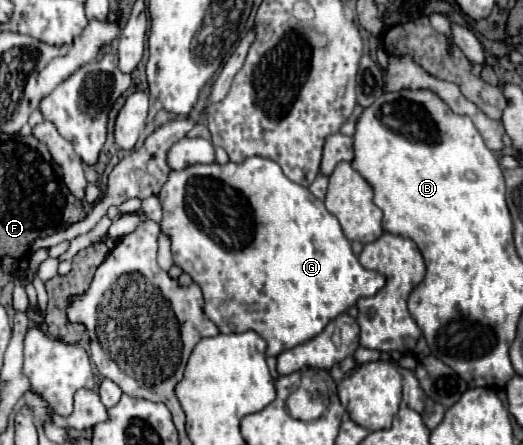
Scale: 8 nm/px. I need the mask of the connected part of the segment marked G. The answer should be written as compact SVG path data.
M250 156L240 164L228 162L224 166L220 164L192 164L188 168L182 170L172 170L166 184L162 186L160 194L158 194L160 202L162 202L162 232L170 238L170 248L172 248L172 258L174 264L182 268L182 272L186 272L202 290L204 296L204 314L220 328L220 332L230 334L230 332L246 332L246 330L254 330L258 332L264 340L266 340L266 356L278 356L284 350L290 350L314 336L318 336L324 326L336 318L338 314L346 312L350 306L356 304L358 298L362 296L374 296L384 284L384 276L374 272L374 270L366 270L358 258L354 256L348 238L344 236L338 220L334 214L330 214L324 206L322 200L318 200L316 196L312 196L312 192L292 180L288 180L282 172L282 168L268 158L260 158L260 156Z

